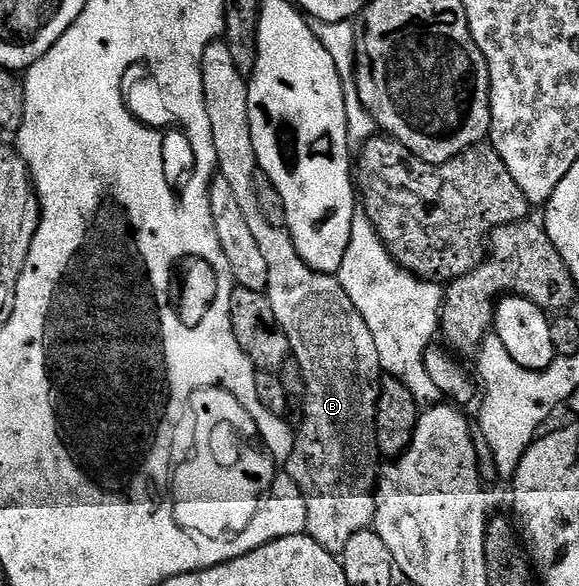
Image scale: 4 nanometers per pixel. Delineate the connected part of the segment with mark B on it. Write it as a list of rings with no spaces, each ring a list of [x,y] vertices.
[[[224,40],[212,42],[207,48],[207,52],[203,52],[201,71],[203,72],[203,96],[207,104],[207,120],[211,120],[211,136],[215,140],[217,170],[220,177],[226,178],[230,182],[231,189],[235,191],[235,201],[238,202],[240,210],[243,211],[243,216],[247,219],[247,225],[255,236],[255,241],[258,242],[260,250],[263,251],[263,257],[267,259],[267,284],[265,285],[265,290],[269,295],[269,303],[271,304],[271,309],[275,311],[275,320],[279,320],[279,324],[289,341],[289,352],[292,361],[299,364],[299,368],[303,372],[303,380],[305,381],[305,405],[303,413],[299,418],[299,421],[301,421],[301,434],[299,430],[293,444],[293,451],[289,457],[287,476],[299,488],[299,492],[307,504],[307,524],[305,528],[309,537],[314,538],[323,548],[327,548],[327,552],[341,556],[345,553],[347,542],[353,536],[372,527],[375,508],[377,507],[377,479],[379,477],[379,465],[377,466],[377,462],[379,463],[379,451],[377,448],[377,433],[375,432],[375,408],[377,407],[383,381],[379,348],[375,348],[375,336],[371,336],[371,328],[367,328],[367,320],[363,320],[363,316],[359,316],[359,308],[355,308],[355,304],[351,304],[351,296],[347,296],[347,292],[343,292],[341,283],[337,281],[336,277],[332,274],[320,274],[311,269],[299,256],[299,252],[293,243],[293,237],[289,234],[288,229],[275,224],[267,224],[267,216],[263,216],[263,208],[259,208],[259,196],[257,195],[259,167],[257,165],[257,157],[255,156],[255,140],[251,140],[249,84],[246,75],[241,74],[239,68],[235,68],[235,60],[231,56],[231,48]]]

